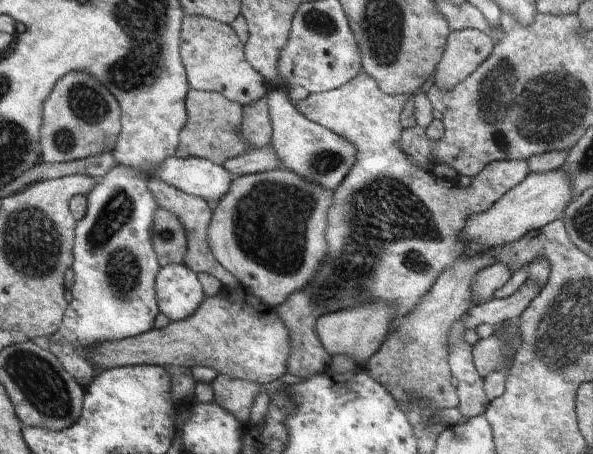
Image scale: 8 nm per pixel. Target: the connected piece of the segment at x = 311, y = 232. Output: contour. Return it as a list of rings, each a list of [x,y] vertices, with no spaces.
[[[286,169],[237,176],[228,192],[219,200],[208,225],[208,244],[216,260],[235,276],[252,294],[266,304],[277,307],[288,295],[299,291],[315,277],[318,267],[327,260],[328,243],[324,240],[326,215],[333,201],[333,192],[309,183]]]

